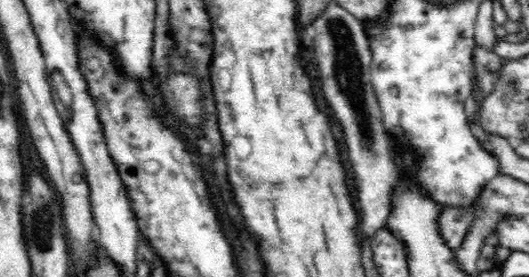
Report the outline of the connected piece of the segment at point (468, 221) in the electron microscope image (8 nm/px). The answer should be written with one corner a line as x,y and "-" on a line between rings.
477,194
477,198
469,204
469,206
445,206
441,211
441,214
438,218
438,227
440,235
444,240
444,243
456,251
465,240
466,234
469,232
469,229
474,225
476,218
478,217
478,212
480,211
480,206
478,200
480,199
480,194

